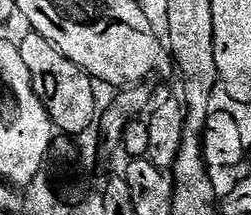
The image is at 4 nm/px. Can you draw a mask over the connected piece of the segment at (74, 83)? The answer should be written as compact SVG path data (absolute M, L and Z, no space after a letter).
M33 30L27 33L18 44L20 58L24 58L24 66L28 66L36 94L45 104L55 129L62 134L84 131L93 120L95 123L100 112L98 100L94 97L95 81L83 68L76 66L76 62L64 58L64 54L60 54L58 47L48 42L48 38Z

